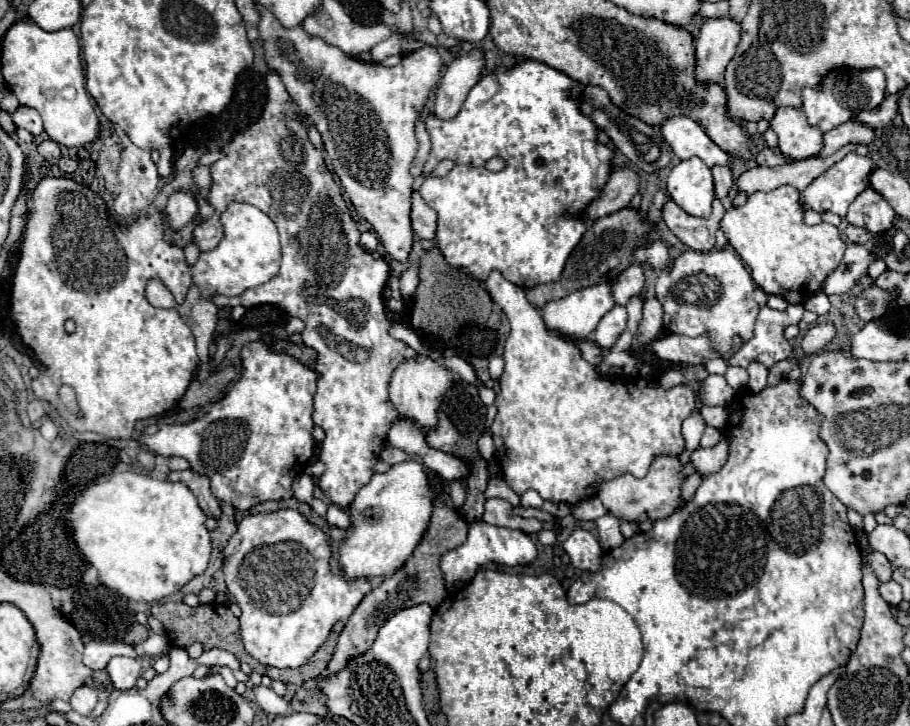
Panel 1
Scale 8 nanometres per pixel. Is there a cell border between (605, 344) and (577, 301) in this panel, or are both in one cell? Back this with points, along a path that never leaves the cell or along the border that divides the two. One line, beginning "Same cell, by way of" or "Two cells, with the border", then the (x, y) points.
Two cells, with the border (590, 340), (600, 320), (617, 305)

